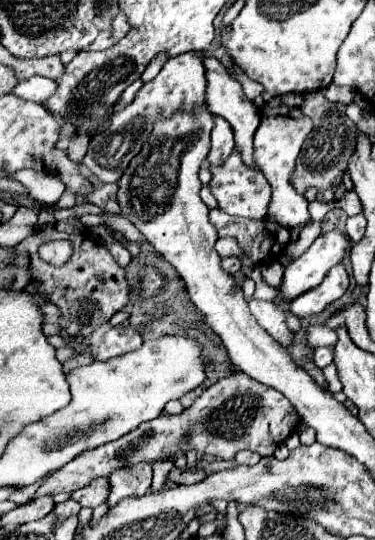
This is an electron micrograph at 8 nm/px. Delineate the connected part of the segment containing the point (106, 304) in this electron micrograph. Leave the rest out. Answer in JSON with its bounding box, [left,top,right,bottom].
[16,228,142,360]

